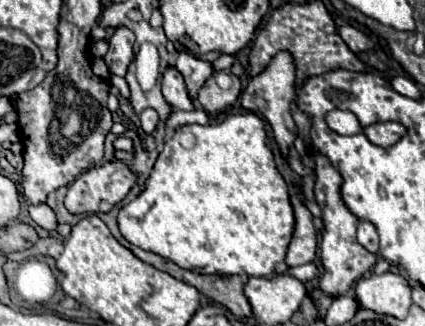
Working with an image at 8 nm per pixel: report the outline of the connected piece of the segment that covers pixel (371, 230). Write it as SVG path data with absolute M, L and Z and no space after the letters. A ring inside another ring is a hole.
M362 220L358 224L358 242L368 250L368 252L378 252L378 232L372 222Z

